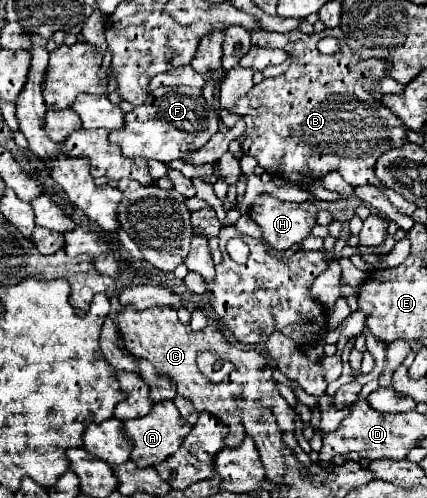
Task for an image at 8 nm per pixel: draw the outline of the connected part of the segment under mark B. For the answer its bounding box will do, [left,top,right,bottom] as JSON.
[230,33,406,185]

